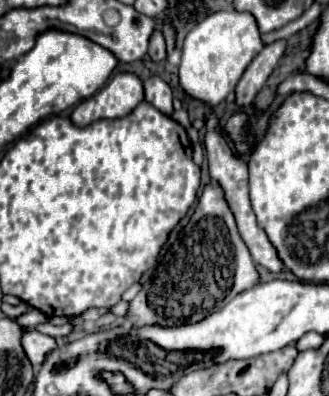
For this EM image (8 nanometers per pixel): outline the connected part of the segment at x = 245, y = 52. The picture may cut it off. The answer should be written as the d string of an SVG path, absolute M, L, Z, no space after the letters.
M218 10L208 14L196 28L192 28L182 46L180 86L192 98L210 106L222 102L238 84L250 60L262 50L262 39L256 18L248 12Z

